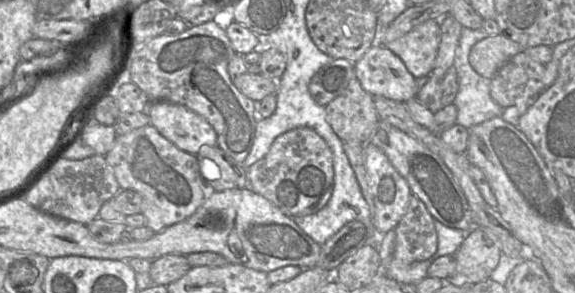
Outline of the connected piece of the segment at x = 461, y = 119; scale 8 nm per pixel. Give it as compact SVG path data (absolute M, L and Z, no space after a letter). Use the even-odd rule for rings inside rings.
M462 26L459 44L456 50L453 68L456 70L459 90L453 101L457 108L456 124L470 128L494 117L500 117L503 108L499 106L490 95L490 79L479 75L469 64L469 53L471 48L480 40L487 38L489 34L484 29L470 29Z

